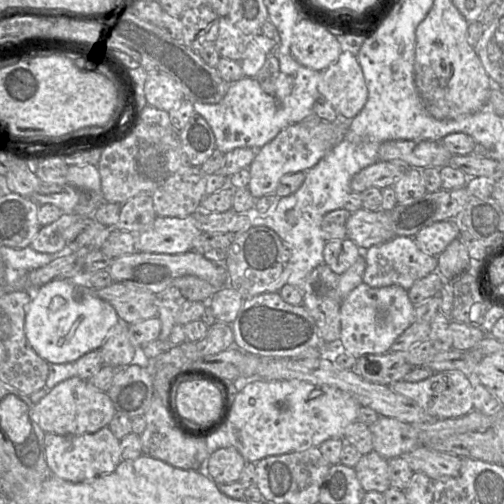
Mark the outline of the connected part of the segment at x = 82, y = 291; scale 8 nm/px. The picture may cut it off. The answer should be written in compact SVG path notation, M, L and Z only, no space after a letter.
M85 277L82 280L53 280L32 291L25 315L25 335L34 351L49 364L74 363L84 354L99 350L109 330L119 321L114 307L96 295Z

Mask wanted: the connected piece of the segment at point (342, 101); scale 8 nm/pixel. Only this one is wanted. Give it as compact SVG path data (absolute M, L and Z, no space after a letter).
M342 52L338 59L321 72L319 97L325 98L341 120L350 121L365 106L368 89L362 68L349 52Z

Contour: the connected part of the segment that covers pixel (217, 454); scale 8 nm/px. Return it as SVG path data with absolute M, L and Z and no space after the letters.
M235 447L218 448L206 460L205 473L217 484L239 481L246 459Z

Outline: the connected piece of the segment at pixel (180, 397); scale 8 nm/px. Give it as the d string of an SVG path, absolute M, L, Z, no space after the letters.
M206 378L182 381L174 391L179 414L197 424L217 420L224 413L227 398L227 391L221 383Z

